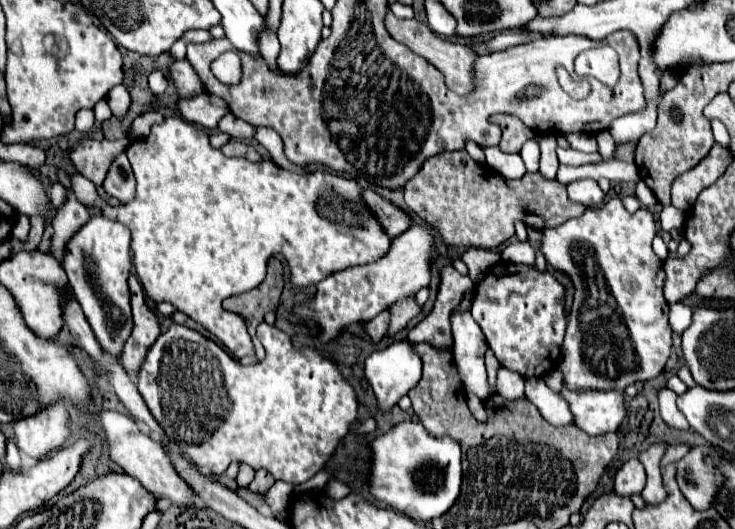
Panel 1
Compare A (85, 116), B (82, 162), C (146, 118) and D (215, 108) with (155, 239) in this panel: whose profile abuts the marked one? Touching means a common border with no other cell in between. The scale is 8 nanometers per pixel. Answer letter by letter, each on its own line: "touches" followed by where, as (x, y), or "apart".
A: apart
B: touches (86, 177)
C: touches (151, 128)
D: touches (192, 122)

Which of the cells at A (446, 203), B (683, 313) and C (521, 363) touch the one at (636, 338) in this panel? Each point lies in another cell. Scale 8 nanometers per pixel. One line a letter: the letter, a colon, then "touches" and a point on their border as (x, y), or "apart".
A: touches (566, 220)
B: touches (668, 319)
C: touches (562, 342)

